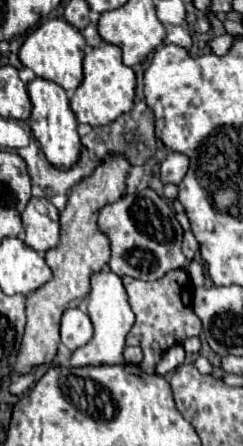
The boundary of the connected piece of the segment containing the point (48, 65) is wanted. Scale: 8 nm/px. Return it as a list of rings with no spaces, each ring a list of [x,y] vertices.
[[[61,18],[47,20],[35,32],[27,36],[19,50],[19,58],[23,66],[31,68],[39,78],[51,80],[65,90],[75,90],[83,82],[83,56],[85,56],[85,38],[77,28],[67,24]]]

